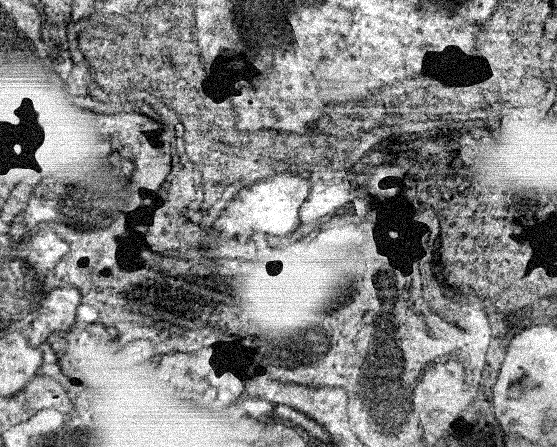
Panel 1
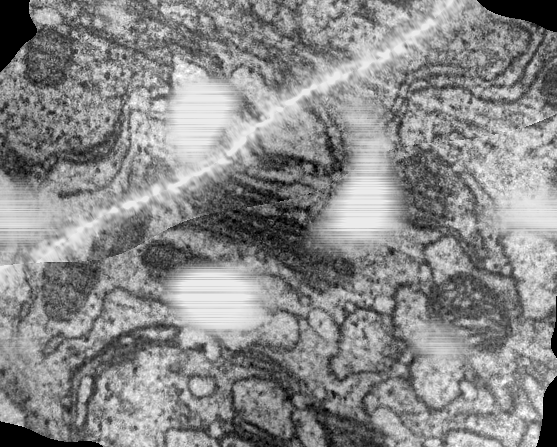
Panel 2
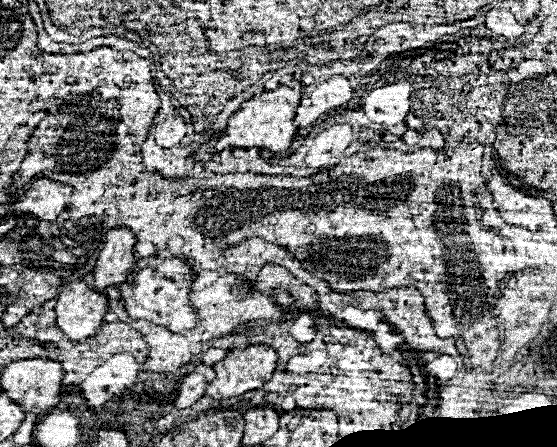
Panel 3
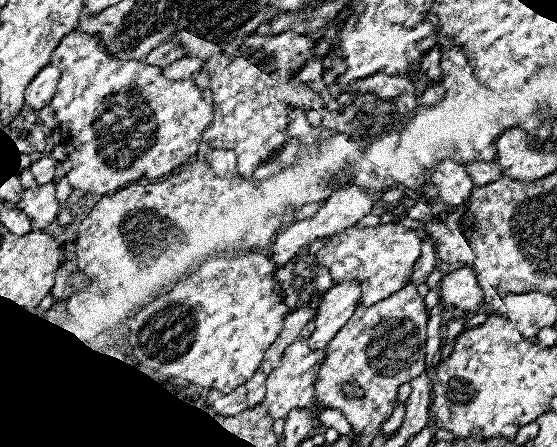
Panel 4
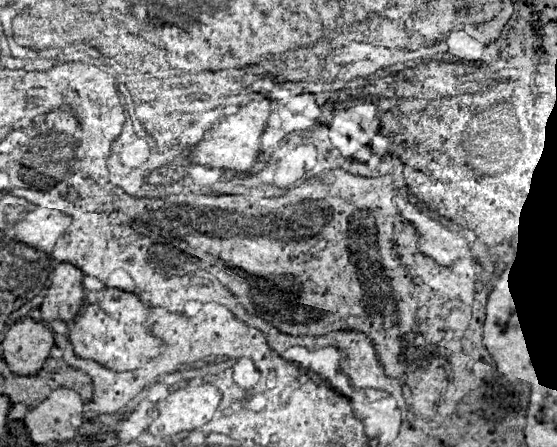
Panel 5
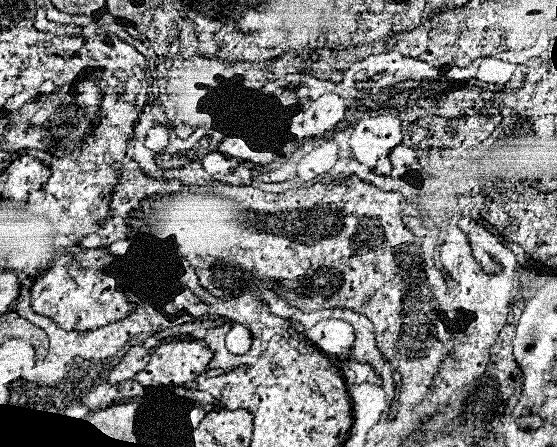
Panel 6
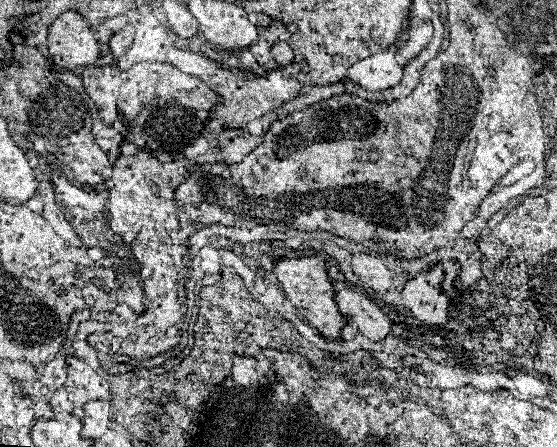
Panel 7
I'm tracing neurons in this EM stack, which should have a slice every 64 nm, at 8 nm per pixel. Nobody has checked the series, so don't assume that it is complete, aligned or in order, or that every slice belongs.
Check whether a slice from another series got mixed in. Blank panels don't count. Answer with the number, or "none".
4

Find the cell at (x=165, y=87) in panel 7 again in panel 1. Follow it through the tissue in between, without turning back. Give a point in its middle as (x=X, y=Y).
(x=85, y=354)

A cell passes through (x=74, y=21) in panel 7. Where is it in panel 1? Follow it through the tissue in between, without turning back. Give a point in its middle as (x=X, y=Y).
(x=11, y=362)

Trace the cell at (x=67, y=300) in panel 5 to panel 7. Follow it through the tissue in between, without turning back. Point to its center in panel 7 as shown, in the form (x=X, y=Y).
(x=108, y=86)

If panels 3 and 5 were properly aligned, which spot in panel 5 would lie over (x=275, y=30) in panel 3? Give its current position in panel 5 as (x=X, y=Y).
(x=240, y=54)

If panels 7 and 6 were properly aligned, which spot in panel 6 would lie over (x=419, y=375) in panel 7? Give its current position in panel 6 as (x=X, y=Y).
(x=384, y=60)

